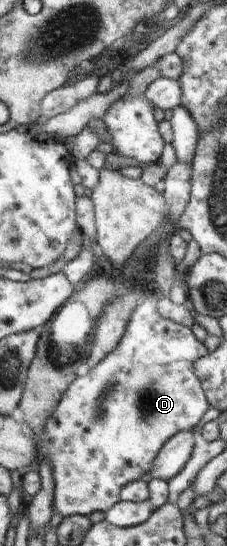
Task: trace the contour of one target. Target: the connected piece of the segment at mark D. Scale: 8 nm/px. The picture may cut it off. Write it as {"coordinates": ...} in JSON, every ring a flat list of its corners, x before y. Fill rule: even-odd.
{"coordinates":[[147,295,147,298,136,305,133,314,129,316,129,322,127,322,127,328,125,328,125,334,119,342,119,346,115,350,111,351,109,356,105,356,101,362,97,363,97,366,90,368,89,372,84,376,78,376,71,382,70,388,66,390,65,396,59,402,58,408,54,410,54,414,51,414,49,420,46,423,46,430,41,439,37,441,37,460,40,458,47,458,49,460,49,466,51,466,51,476,53,476,54,484,54,498,53,498,53,513,58,513,62,518,68,516,81,515,89,516,92,512,107,512,114,504,121,501,120,498,123,488,131,482,137,482,138,480,147,479,147,476,151,474,151,466,155,464,155,458,159,456,159,451,163,448,163,445,170,440,171,437,175,437,179,433,191,432,195,427,200,426,201,419,207,409,210,407,209,399,206,397,206,393,202,388,202,380,195,374,195,362,199,358,203,358,210,350,204,345,204,342,199,342,193,334,192,328,183,326,183,324,177,323,170,319,166,319,159,313,157,309,157,302,160,295]]}

